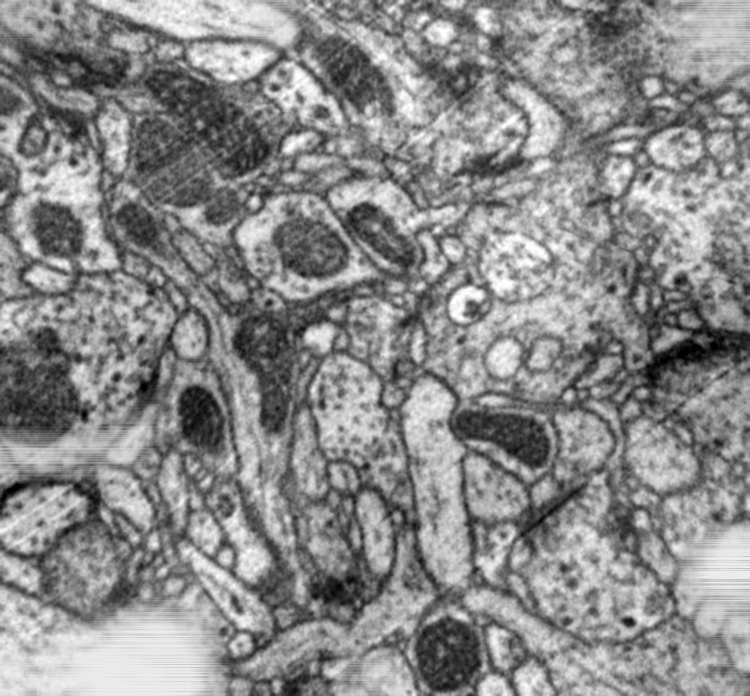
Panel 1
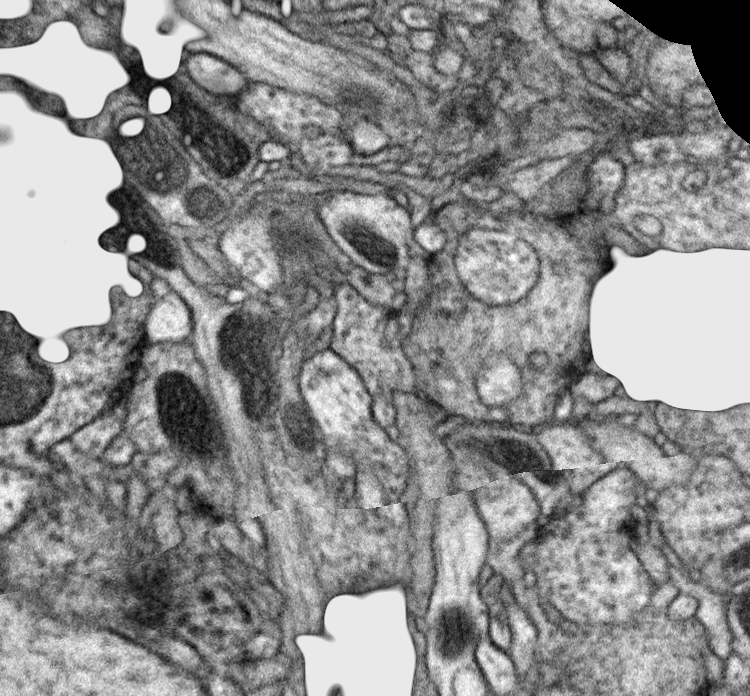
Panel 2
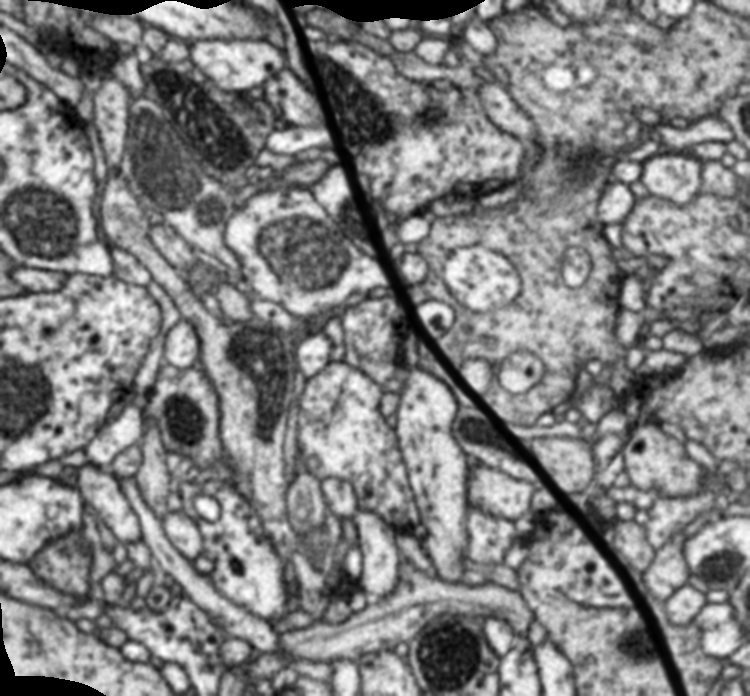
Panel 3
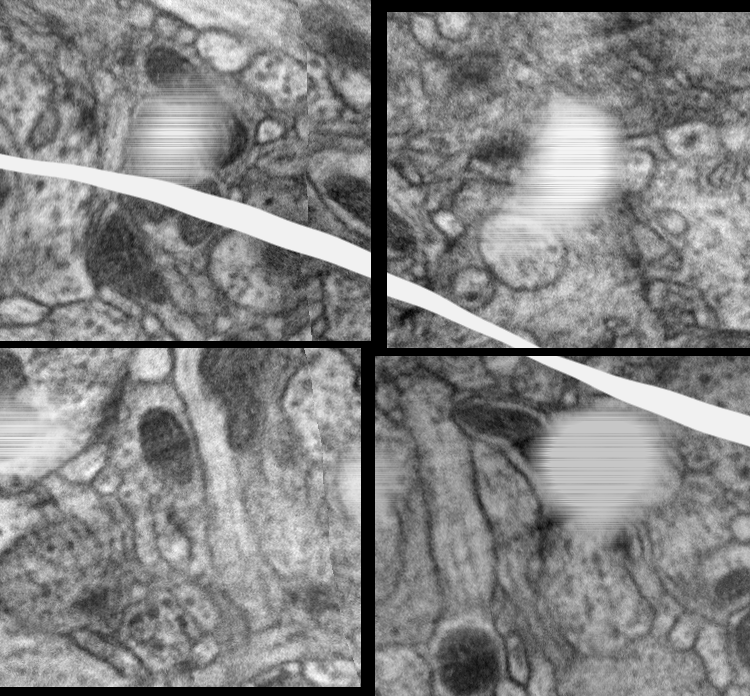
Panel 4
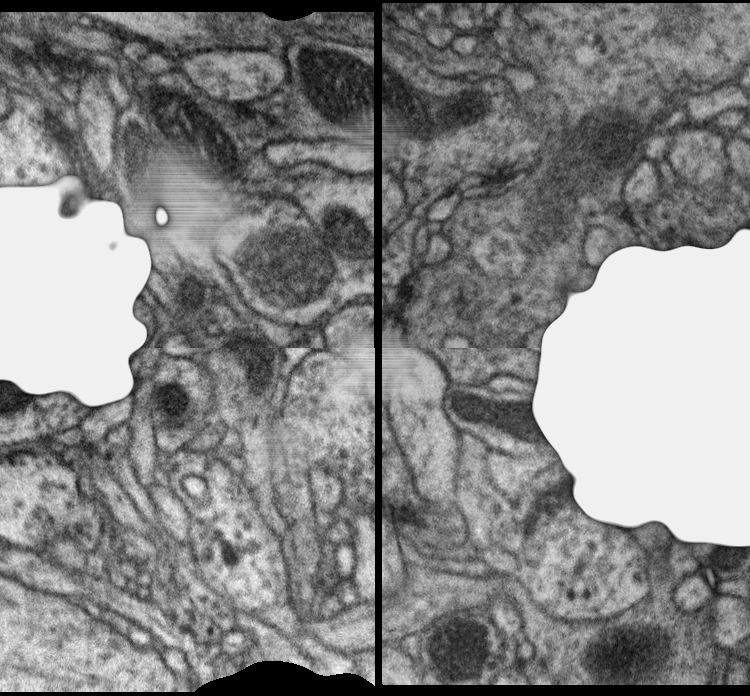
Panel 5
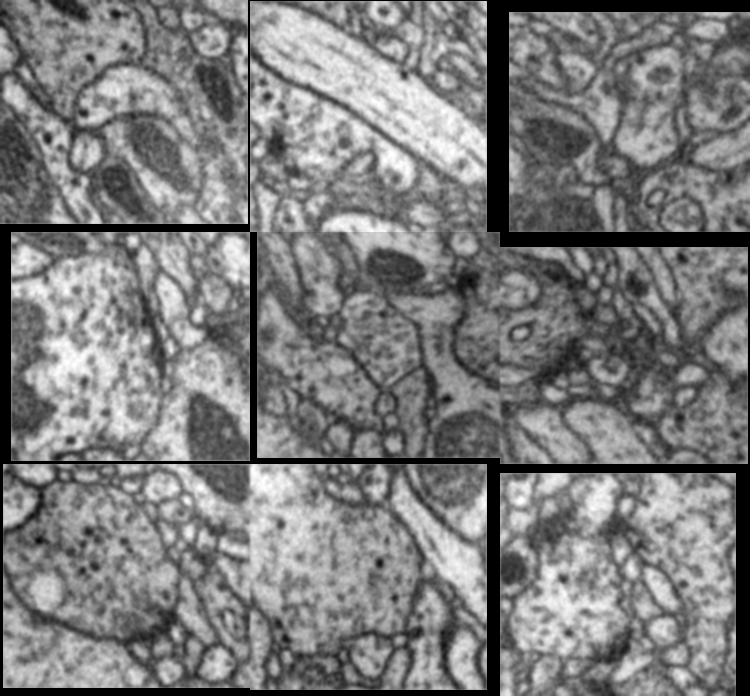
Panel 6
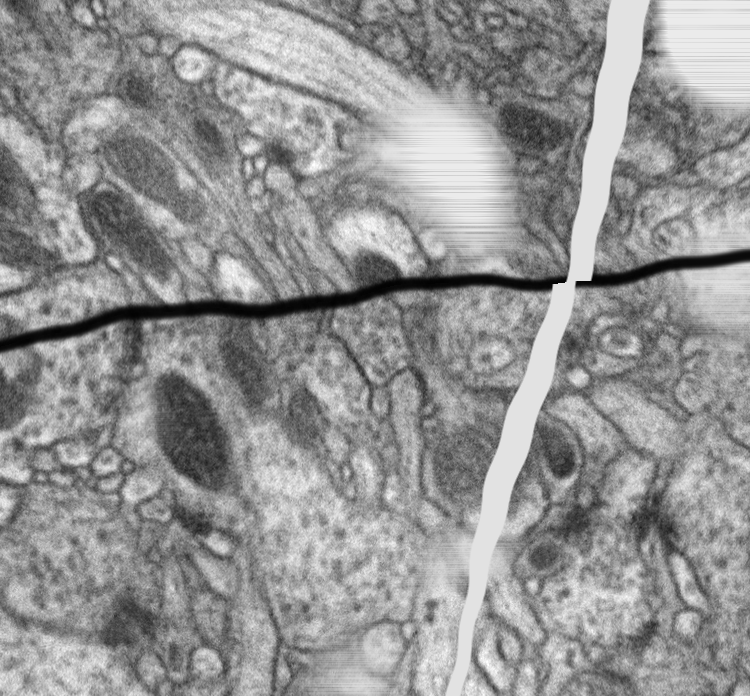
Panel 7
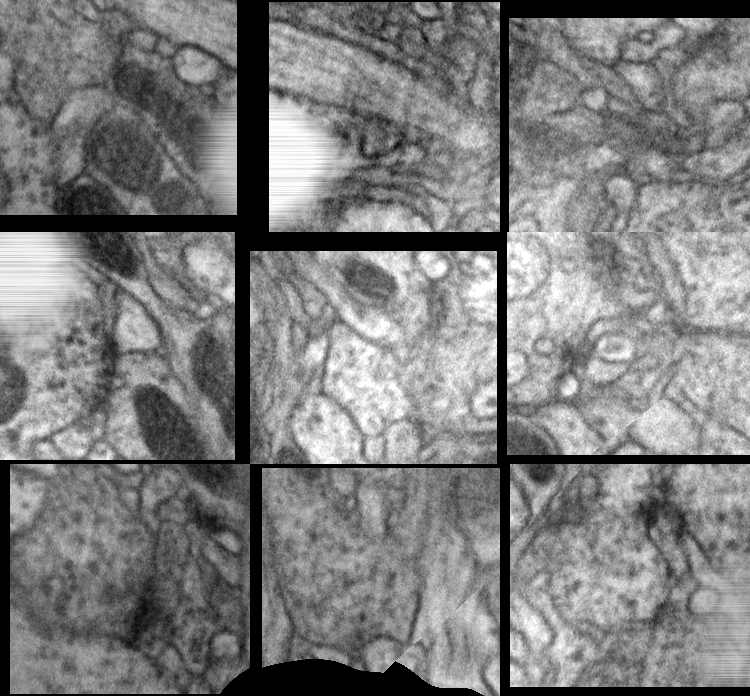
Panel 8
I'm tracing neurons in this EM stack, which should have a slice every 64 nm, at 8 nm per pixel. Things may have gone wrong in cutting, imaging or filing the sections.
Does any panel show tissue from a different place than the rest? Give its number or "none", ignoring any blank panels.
none

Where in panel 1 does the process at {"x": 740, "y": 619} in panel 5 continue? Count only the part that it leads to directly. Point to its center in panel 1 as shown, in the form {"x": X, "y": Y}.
{"x": 745, "y": 655}

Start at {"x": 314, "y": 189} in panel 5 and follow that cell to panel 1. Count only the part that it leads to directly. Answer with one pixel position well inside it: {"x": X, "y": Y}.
{"x": 379, "y": 215}

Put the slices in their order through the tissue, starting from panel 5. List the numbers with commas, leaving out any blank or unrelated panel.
5, 3, 1, 4, 2, 8, 7, 6

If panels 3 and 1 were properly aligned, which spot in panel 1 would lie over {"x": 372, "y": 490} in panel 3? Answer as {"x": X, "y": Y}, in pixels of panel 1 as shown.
{"x": 373, "y": 479}

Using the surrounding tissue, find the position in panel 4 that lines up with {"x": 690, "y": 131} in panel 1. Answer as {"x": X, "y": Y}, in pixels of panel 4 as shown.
{"x": 708, "y": 129}

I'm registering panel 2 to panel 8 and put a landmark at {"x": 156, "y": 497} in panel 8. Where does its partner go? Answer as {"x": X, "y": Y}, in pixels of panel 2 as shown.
{"x": 145, "y": 489}

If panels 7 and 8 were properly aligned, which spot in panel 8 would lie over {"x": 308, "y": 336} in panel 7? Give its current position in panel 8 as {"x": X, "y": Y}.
{"x": 298, "y": 392}

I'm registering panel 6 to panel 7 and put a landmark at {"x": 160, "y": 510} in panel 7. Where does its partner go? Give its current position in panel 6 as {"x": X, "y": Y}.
{"x": 180, "y": 510}

